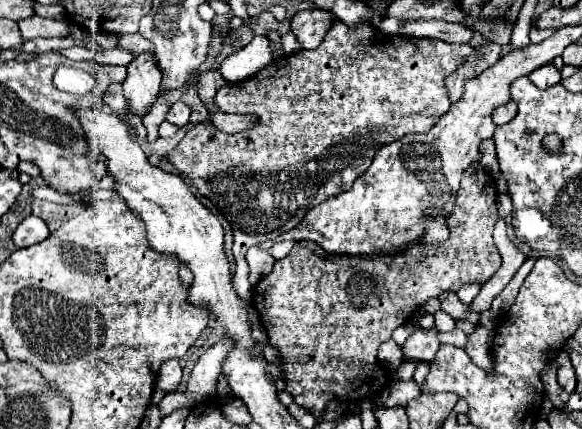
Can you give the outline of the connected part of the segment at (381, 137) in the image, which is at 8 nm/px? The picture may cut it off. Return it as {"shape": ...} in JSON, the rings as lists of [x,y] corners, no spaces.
{"shape":[[[335,18],[333,28],[327,30],[319,48],[297,50],[295,54],[273,60],[251,78],[217,92],[215,102],[221,112],[253,112],[259,116],[259,124],[249,132],[233,136],[215,130],[211,124],[195,124],[167,154],[167,160],[181,174],[189,176],[193,186],[197,186],[197,190],[207,196],[233,226],[233,258],[237,266],[233,286],[241,298],[250,300],[253,294],[245,262],[247,248],[267,240],[277,242],[303,220],[309,208],[349,190],[359,174],[369,168],[381,146],[407,134],[429,132],[451,108],[445,86],[447,76],[451,76],[459,64],[465,64],[471,52],[473,46],[469,44],[449,44],[435,38],[389,36],[371,24],[347,28],[339,18]]]}

